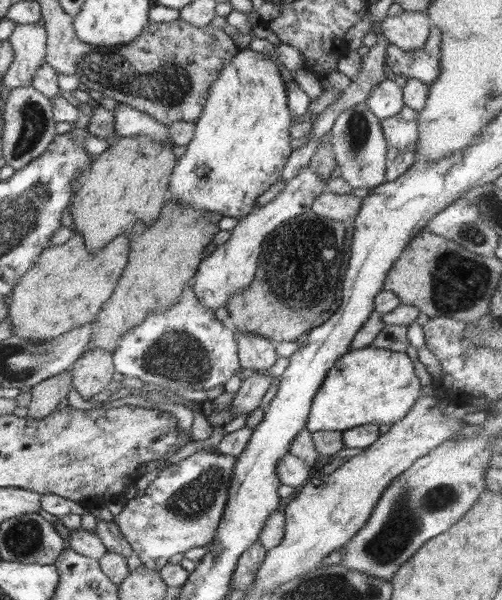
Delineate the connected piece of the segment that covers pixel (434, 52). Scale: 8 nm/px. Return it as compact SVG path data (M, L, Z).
M433 26L427 43L419 49L401 50L389 44L386 50L386 66L392 75L405 76L407 79L419 79L430 84L437 80L442 70L439 67L441 30Z

